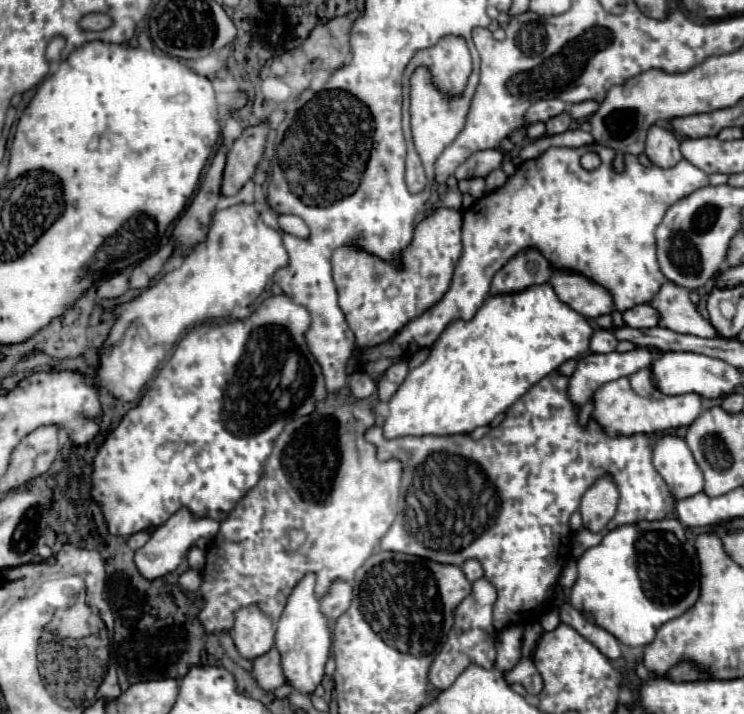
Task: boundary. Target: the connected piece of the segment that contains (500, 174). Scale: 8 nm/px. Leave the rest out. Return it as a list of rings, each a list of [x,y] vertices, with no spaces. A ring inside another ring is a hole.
[[[492,171],[488,177],[486,177],[486,191],[484,193],[490,193],[490,191],[494,191],[494,189],[498,189],[498,187],[502,187],[504,183],[506,183],[506,175],[504,175],[504,171]]]

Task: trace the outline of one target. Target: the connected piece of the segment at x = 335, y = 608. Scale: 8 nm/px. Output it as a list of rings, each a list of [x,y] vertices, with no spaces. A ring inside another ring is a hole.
[[[336,581],[328,595],[322,597],[320,605],[322,605],[322,613],[326,613],[328,621],[336,621],[338,617],[342,617],[342,613],[346,613],[346,609],[350,607],[352,601],[352,587],[350,583],[344,581]]]

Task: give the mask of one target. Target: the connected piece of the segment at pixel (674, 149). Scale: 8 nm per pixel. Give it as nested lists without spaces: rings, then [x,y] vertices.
[[[652,125],[648,129],[644,155],[650,159],[652,165],[662,167],[662,169],[670,169],[682,159],[680,143],[678,143],[676,135],[668,129],[658,127],[658,125]]]

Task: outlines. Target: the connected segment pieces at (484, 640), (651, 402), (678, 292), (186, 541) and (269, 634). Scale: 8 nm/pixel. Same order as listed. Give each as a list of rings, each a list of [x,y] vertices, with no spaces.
[[[484,577],[474,581],[472,593],[456,609],[454,627],[448,633],[448,641],[444,643],[442,651],[436,655],[436,659],[430,665],[428,681],[434,689],[438,689],[438,691],[448,689],[468,665],[480,665],[484,669],[494,667],[494,661],[496,661],[496,629],[492,625],[494,603],[496,603],[494,585],[490,581],[486,581]]]
[[[640,369],[638,373],[632,373],[630,377],[620,377],[616,381],[610,381],[602,385],[594,397],[594,411],[592,419],[610,433],[610,437],[620,435],[634,435],[634,433],[658,433],[674,427],[688,427],[694,423],[694,419],[700,415],[700,395],[686,393],[686,395],[664,395],[658,389],[652,387],[650,381],[650,369]]]
[[[670,281],[660,287],[648,305],[658,311],[658,325],[664,329],[696,337],[718,337],[712,323],[702,319],[694,303],[688,299],[688,291]]]
[[[180,509],[162,527],[158,527],[156,531],[152,531],[148,543],[134,553],[134,563],[136,563],[138,571],[142,573],[142,577],[146,577],[148,581],[154,581],[158,577],[164,577],[166,573],[172,573],[180,565],[182,557],[186,557],[188,549],[200,537],[214,539],[216,533],[218,533],[218,529],[220,529],[220,523],[218,521],[214,521],[214,519],[196,519],[188,509]]]
[[[244,607],[234,613],[232,639],[244,659],[256,659],[274,645],[274,623],[256,607]]]

